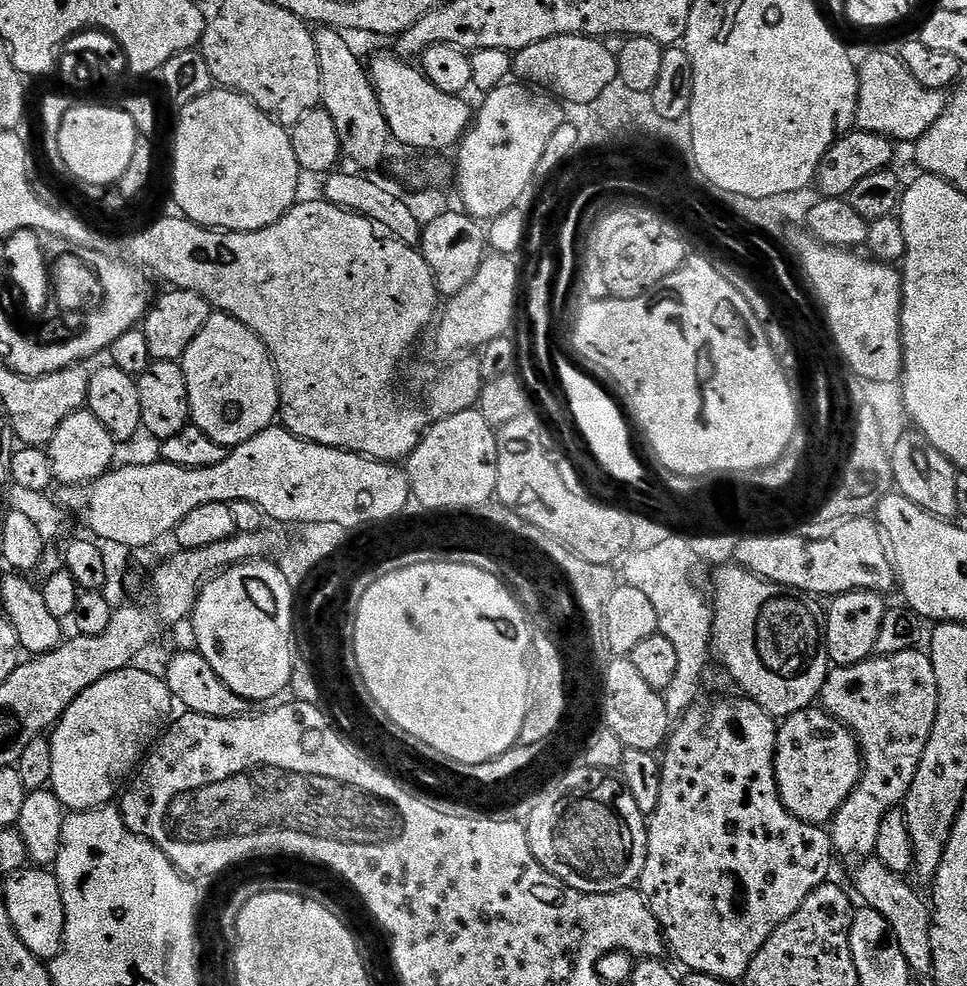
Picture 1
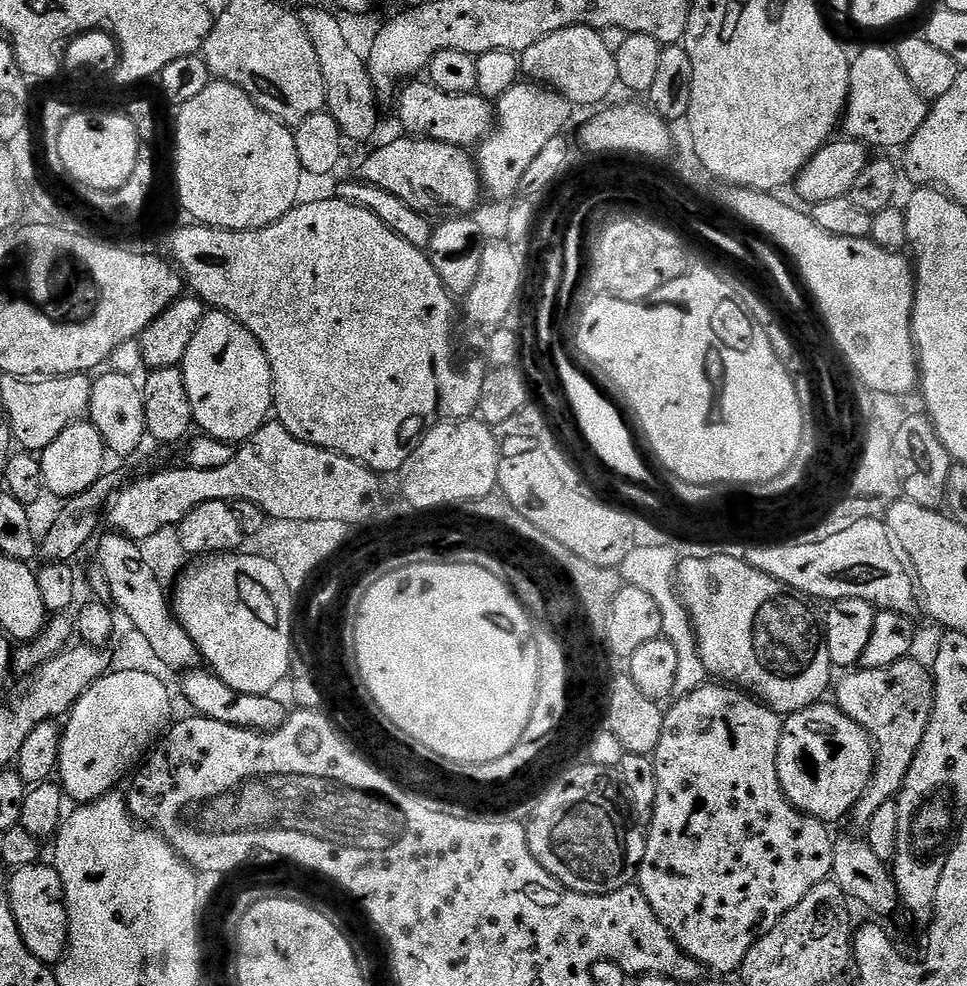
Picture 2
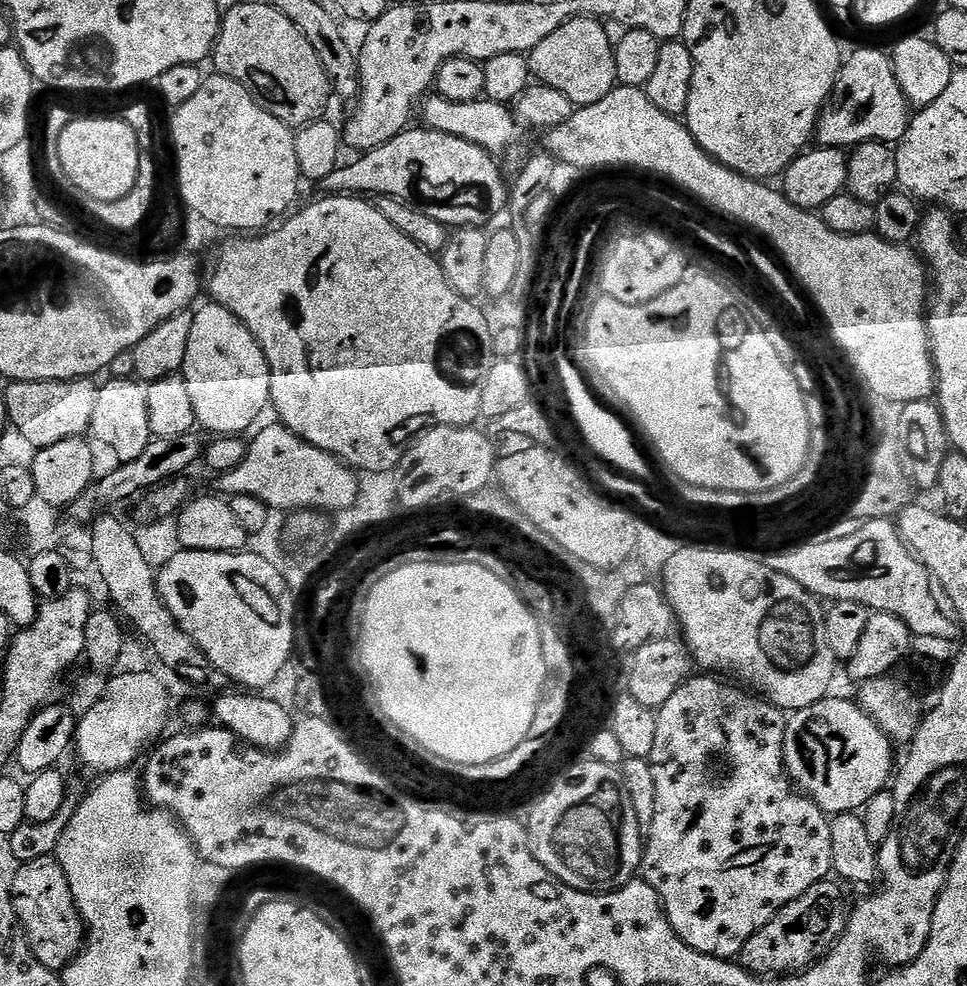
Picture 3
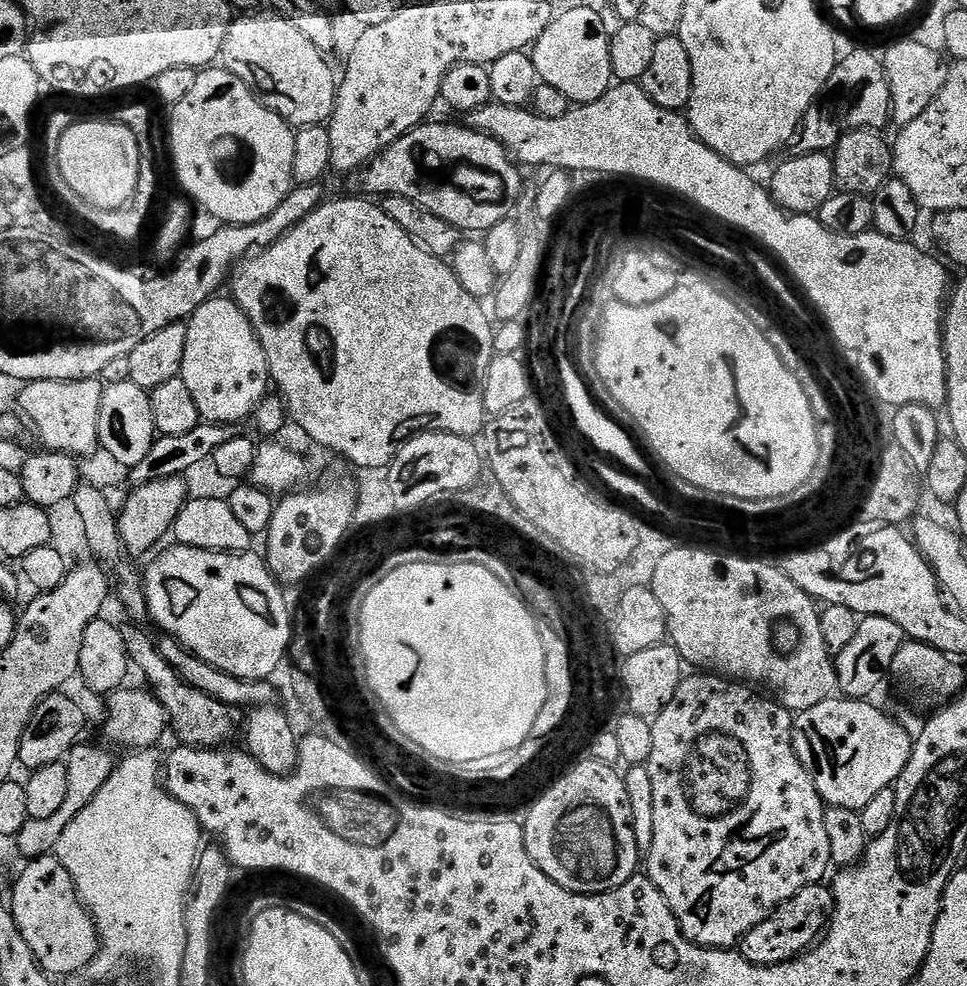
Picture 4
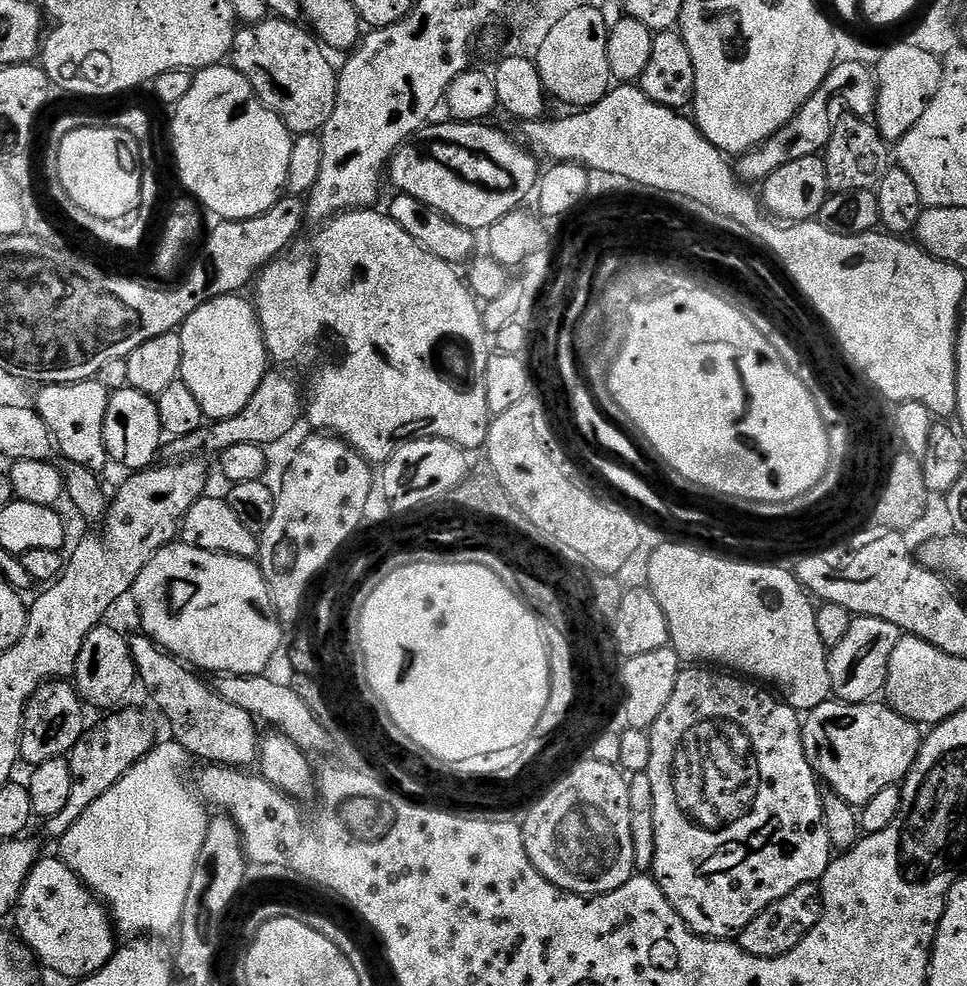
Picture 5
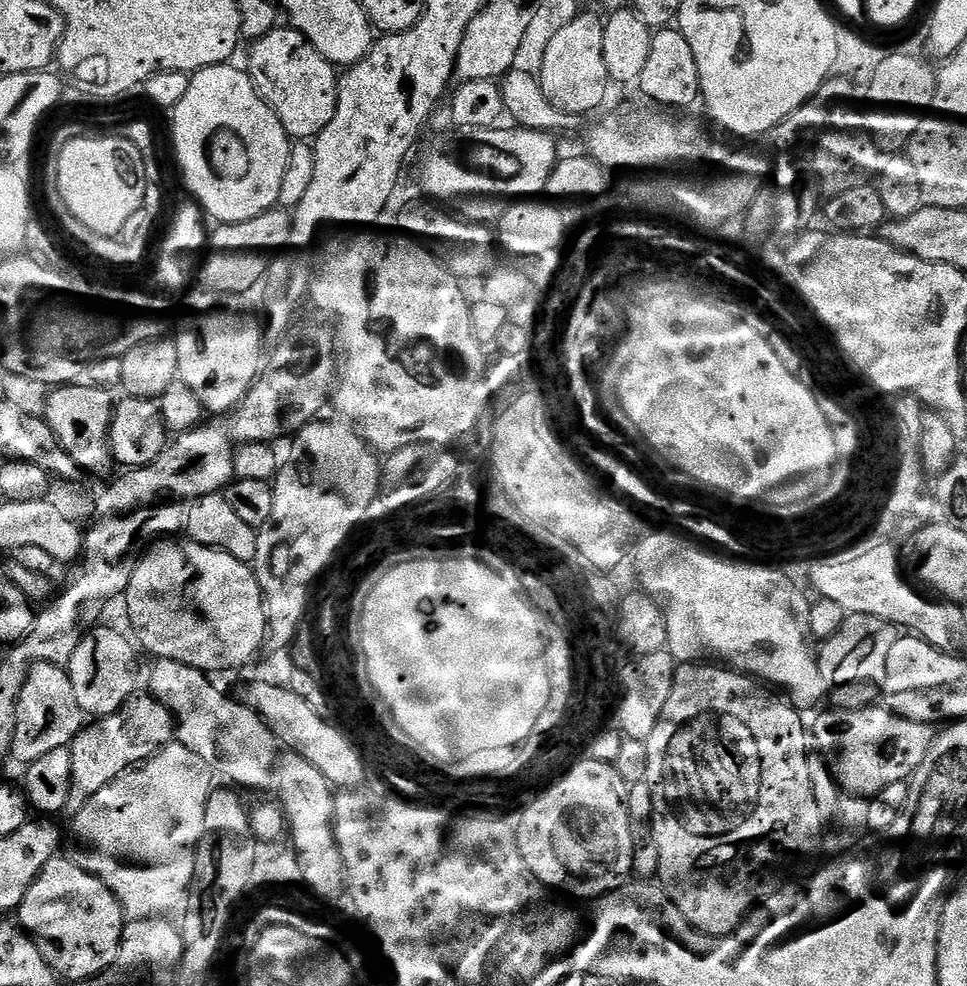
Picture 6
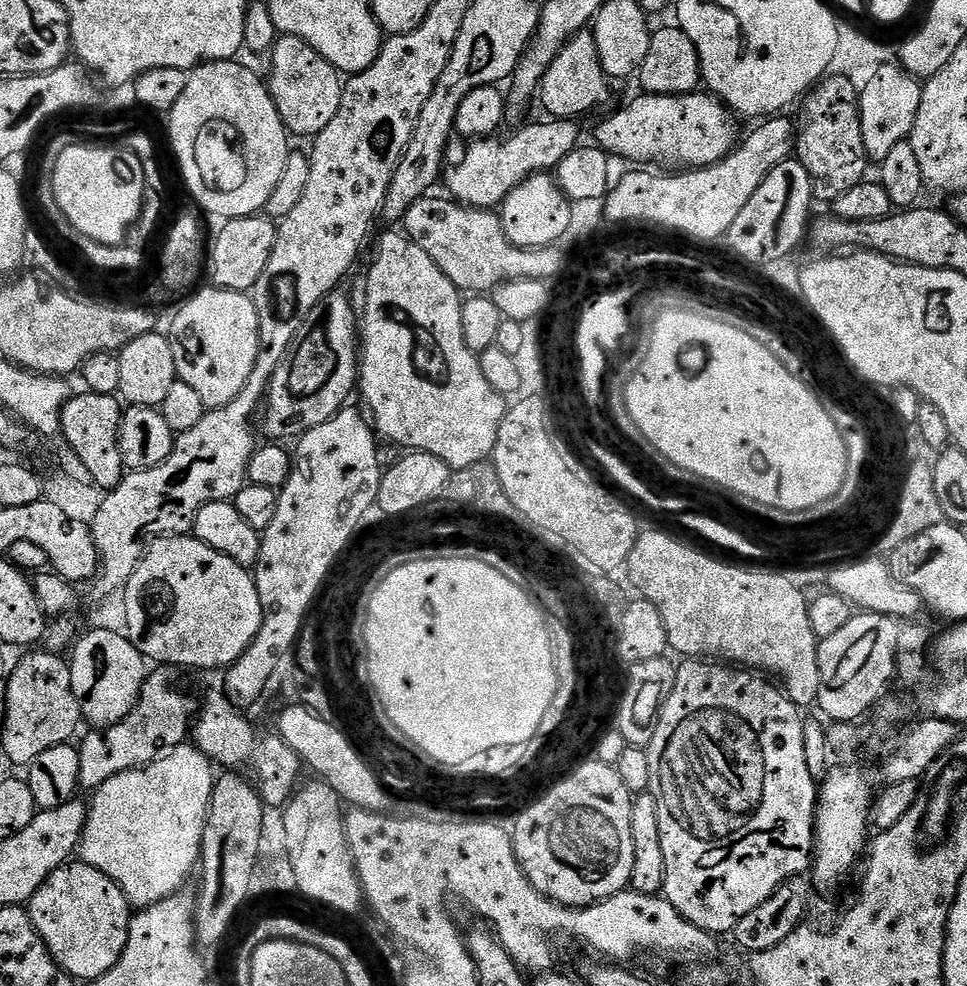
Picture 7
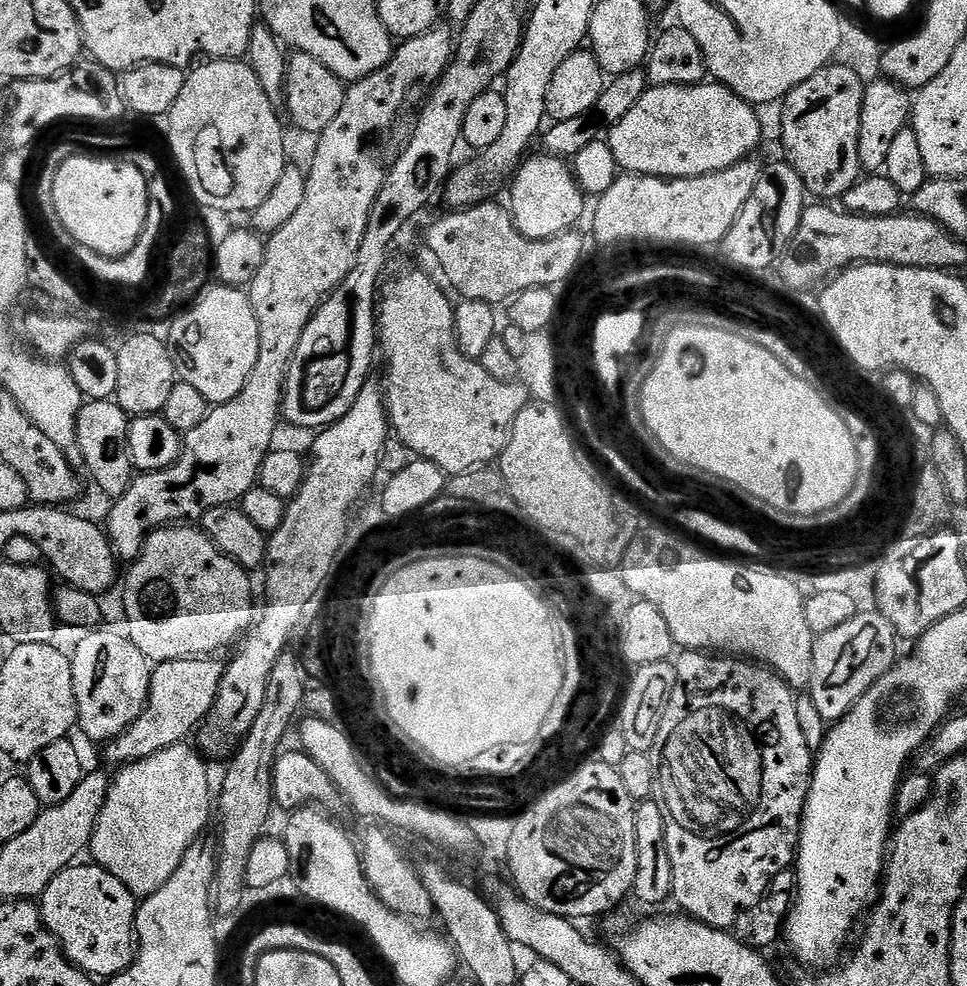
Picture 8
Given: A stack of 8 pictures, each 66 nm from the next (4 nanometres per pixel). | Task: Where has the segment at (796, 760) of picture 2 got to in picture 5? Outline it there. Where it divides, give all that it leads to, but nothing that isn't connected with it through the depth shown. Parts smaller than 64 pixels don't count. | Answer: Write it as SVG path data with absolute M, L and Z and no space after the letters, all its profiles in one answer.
M830 698L802 720L802 746L810 766L831 791L854 806L870 802L886 786L899 785L914 766L921 743L921 725L907 720L884 702L848 704Z

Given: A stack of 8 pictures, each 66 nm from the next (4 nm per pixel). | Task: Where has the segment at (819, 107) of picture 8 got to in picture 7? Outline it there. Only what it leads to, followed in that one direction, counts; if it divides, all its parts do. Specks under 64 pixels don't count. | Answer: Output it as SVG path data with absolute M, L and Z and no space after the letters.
M829 75L803 97L803 104L804 125L798 128L794 156L810 174L813 197L831 202L846 194L850 186L858 186L870 167L862 142L858 91L846 78Z

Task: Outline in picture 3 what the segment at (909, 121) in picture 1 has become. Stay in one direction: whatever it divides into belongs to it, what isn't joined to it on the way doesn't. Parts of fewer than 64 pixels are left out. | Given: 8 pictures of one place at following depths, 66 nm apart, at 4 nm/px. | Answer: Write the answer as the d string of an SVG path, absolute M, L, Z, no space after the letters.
M857 47L849 61L841 63L832 94L820 112L815 143L822 148L855 150L861 144L895 146L906 134L910 105L898 86L891 55L876 48Z

